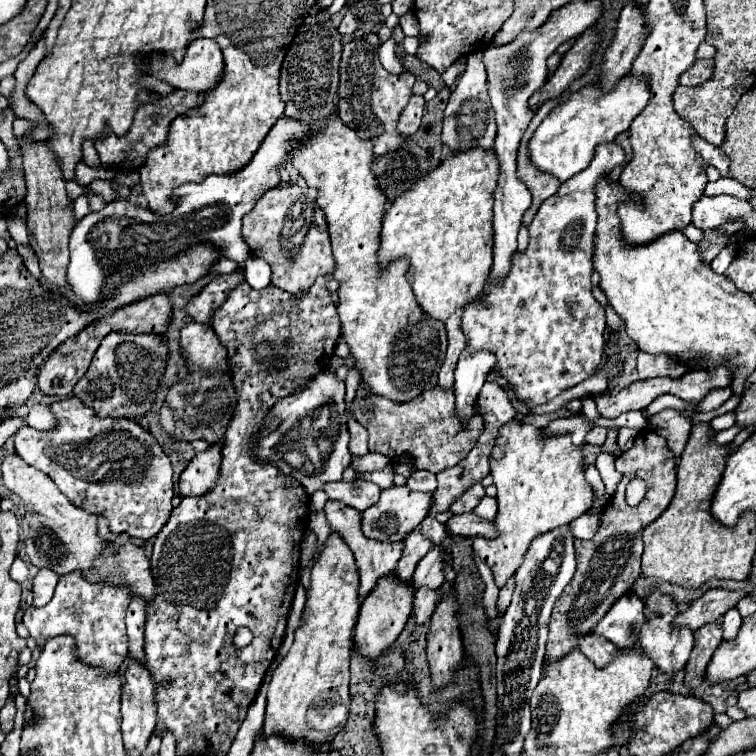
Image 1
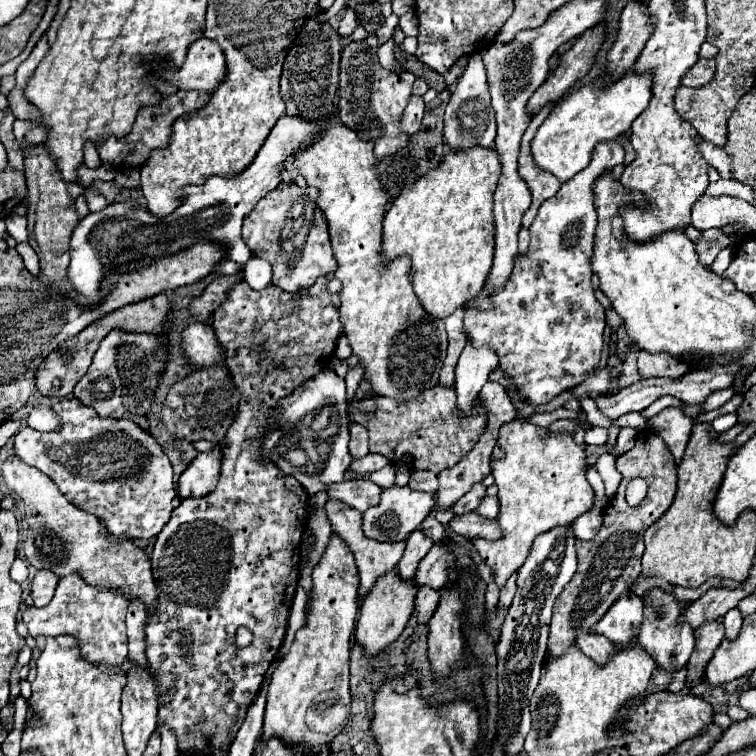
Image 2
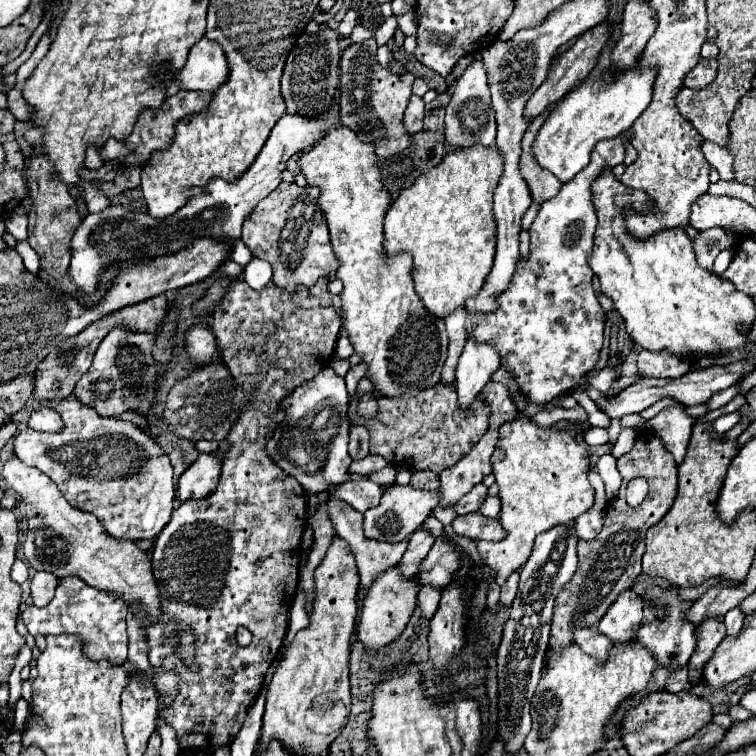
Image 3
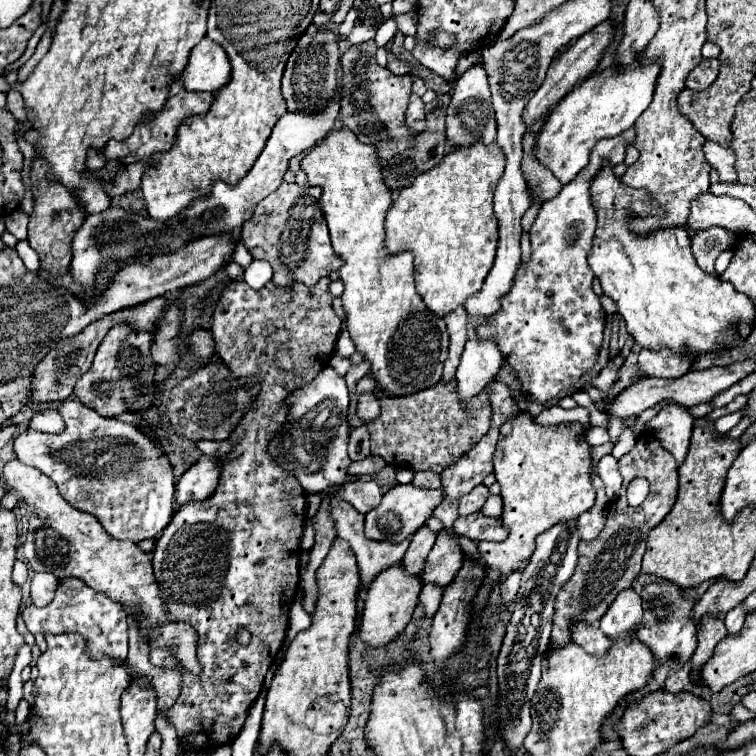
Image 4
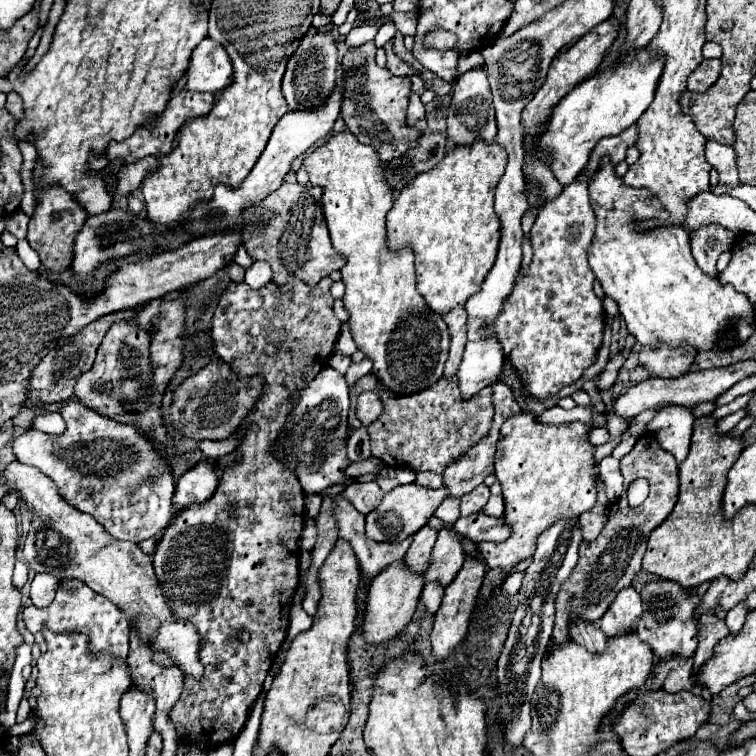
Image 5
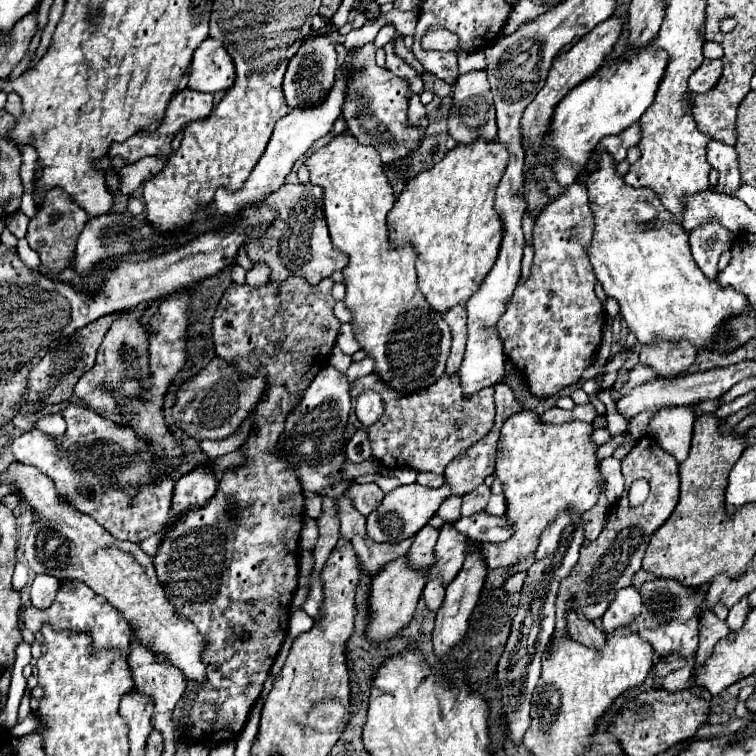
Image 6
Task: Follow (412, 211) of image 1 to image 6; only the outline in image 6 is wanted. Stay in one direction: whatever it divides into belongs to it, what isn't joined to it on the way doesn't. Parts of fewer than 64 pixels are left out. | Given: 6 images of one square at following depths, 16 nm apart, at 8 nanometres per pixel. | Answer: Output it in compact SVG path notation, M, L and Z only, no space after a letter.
M480 138L472 144L458 144L444 156L444 160L412 178L388 214L388 222L392 226L392 242L402 244L410 240L418 252L418 288L436 312L446 312L456 304L466 304L466 300L480 288L484 276L496 262L504 224L500 224L500 216L496 216L494 196L498 182L504 176L506 164L508 150L500 142Z

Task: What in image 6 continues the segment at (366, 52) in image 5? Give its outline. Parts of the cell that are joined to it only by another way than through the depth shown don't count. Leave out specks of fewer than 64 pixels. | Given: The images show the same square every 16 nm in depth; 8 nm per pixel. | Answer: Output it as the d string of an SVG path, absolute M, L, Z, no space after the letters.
M366 44L360 50L350 50L346 62L352 66L352 80L348 84L348 98L344 102L342 116L346 118L348 132L366 146L374 146L384 164L406 158L410 152L420 148L424 136L422 128L416 128L408 122L408 82L394 76L386 68L376 64L376 46Z

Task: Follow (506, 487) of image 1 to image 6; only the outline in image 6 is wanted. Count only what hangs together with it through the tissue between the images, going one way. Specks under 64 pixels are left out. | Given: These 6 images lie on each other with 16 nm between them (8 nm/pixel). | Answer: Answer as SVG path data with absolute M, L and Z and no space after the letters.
M522 410L504 422L500 440L498 440L496 476L504 484L504 494L508 502L506 516L514 528L514 534L506 542L484 544L484 556L486 556L488 568L508 568L516 560L534 554L540 534L548 528L548 524L560 512L568 510L570 506L576 508L578 512L586 512L598 502L598 496L606 482L600 474L600 460L596 458L598 444L592 442L592 432L594 432L594 426L580 420L566 422L566 424L546 424L540 420L540 414L536 414L534 410Z

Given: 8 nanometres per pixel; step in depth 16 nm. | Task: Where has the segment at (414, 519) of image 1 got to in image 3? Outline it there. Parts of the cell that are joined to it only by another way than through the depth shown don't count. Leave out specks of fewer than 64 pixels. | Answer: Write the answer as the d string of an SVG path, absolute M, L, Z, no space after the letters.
M410 484L392 486L384 492L380 504L364 514L364 532L372 540L402 542L424 524L424 520L432 514L432 510L438 504L440 504L440 490L420 490L420 488L412 488Z

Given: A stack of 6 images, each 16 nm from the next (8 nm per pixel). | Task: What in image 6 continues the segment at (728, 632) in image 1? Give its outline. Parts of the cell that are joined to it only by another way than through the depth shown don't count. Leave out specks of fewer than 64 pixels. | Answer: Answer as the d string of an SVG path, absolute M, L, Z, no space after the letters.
M748 598L736 602L736 604L730 608L730 614L728 614L728 618L726 618L730 630L740 630L740 626L742 626L744 620L746 620L748 610L750 610L750 606L748 606Z

